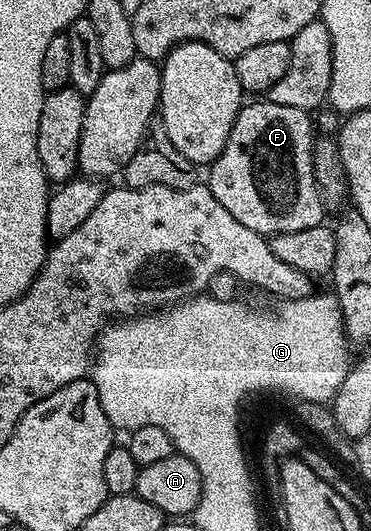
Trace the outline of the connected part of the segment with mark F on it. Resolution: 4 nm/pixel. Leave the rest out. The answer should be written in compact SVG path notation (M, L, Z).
M266 98L257 100L260 100L257 104L245 103L236 115L222 154L218 154L216 161L207 169L206 187L218 202L222 202L222 206L226 206L226 210L230 210L230 214L234 214L234 218L238 218L238 222L242 222L242 226L262 237L319 228L325 223L326 213L319 202L312 165L313 117L302 110L294 110L294 106L278 106Z

